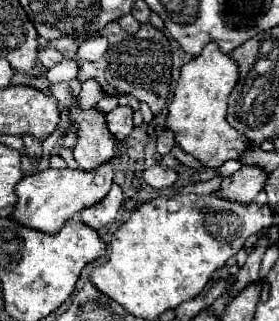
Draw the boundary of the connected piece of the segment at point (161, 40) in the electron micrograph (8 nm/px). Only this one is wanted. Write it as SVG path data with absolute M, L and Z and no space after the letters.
M111 22L111 24L107 24L107 26L105 26L105 30L103 30L103 32L101 32L101 34L103 34L103 36L105 36L105 38L107 38L107 40L109 40L109 50L107 50L107 52L105 52L105 56L103 56L103 58L101 58L101 60L97 60L97 62L80 62L80 61L78 61L78 59L77 59L77 57L76 57L76 51L77 51L77 48L78 48L78 45L79 45L79 43L80 43L80 42L79 42L79 41L78 41L78 40L73 40L73 39L72 39L72 38L69 38L69 37L68 37L68 36L62 36L62 37L61 37L61 38L57 38L57 40L51 40L51 42L47 42L47 46L49 46L49 48L55 48L55 50L59 50L59 52L61 52L61 54L63 54L63 57L64 57L64 58L71 58L71 59L72 59L72 60L77 60L77 62L79 62L79 68L81 68L81 70L79 70L79 76L77 76L77 78L79 78L79 80L81 80L81 82L83 82L83 80L87 80L87 78L97 78L97 82L99 82L99 84L101 84L101 88L103 88L103 92L105 92L105 94L109 94L109 96L121 96L121 94L131 94L131 96L135 96L135 98L137 98L137 100L141 100L141 102L147 102L147 104L149 104L149 108L151 108L151 112L153 112L153 114L159 114L159 112L161 112L161 110L163 110L163 106L165 106L165 100L167 100L167 92L169 92L169 82L171 82L171 46L169 46L169 40L167 40L167 36L165 36L165 34L163 34L163 32L161 32L161 30L157 30L157 28L155 28L155 26L153 26L153 24L151 24L151 22L145 22L145 24L141 24L141 28L139 28L139 30L137 30L137 32L135 32L135 34L129 34L129 32L125 32L125 30L123 30L123 28L121 28L121 26L119 26L119 24L117 24L117 22Z

